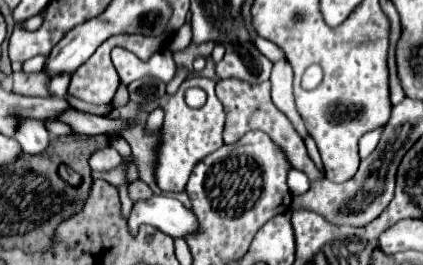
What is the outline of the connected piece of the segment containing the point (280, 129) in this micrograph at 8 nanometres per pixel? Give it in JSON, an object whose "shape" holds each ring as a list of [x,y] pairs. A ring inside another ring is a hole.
{"shape":[[[222,79],[216,83],[216,95],[218,99],[222,101],[224,105],[224,111],[226,111],[226,125],[224,125],[224,143],[236,143],[244,133],[252,131],[252,129],[260,129],[264,131],[276,145],[280,145],[292,167],[306,173],[308,179],[312,183],[316,181],[322,181],[324,179],[324,173],[320,169],[316,169],[316,165],[312,163],[312,159],[308,157],[306,153],[306,147],[304,147],[304,141],[302,137],[298,135],[298,131],[294,129],[294,125],[290,123],[290,119],[274,107],[272,99],[270,99],[270,81],[266,83],[260,83],[260,85],[250,85],[250,83],[242,83],[238,79]]]}

